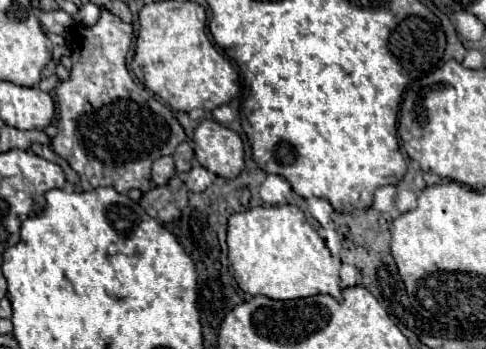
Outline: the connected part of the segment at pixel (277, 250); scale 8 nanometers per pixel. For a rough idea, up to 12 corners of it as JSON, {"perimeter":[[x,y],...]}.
{"perimeter":[[295,205],[231,215],[249,295],[338,302],[341,260]]}

